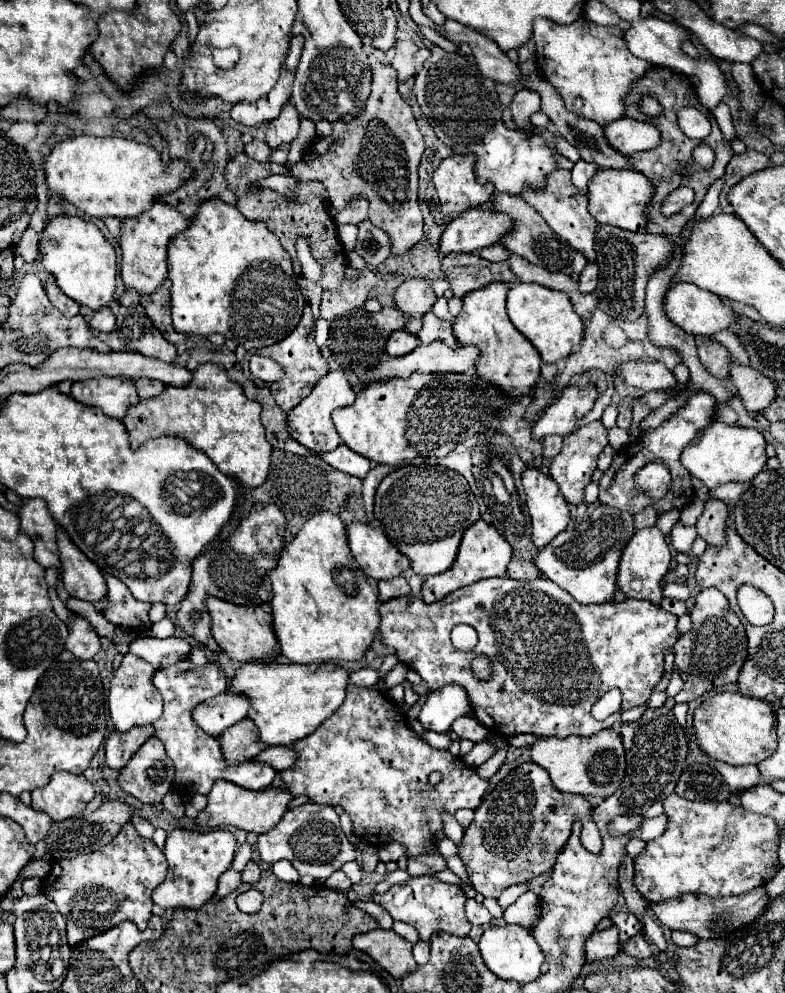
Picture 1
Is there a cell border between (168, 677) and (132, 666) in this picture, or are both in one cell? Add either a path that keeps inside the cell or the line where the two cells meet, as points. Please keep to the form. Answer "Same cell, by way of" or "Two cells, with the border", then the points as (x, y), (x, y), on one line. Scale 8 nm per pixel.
Two cells, with the border (153, 725), (155, 723), (155, 720), (158, 720), (161, 717), (164, 706), (163, 697), (161, 696), (159, 689), (153, 684), (153, 678), (156, 670)

